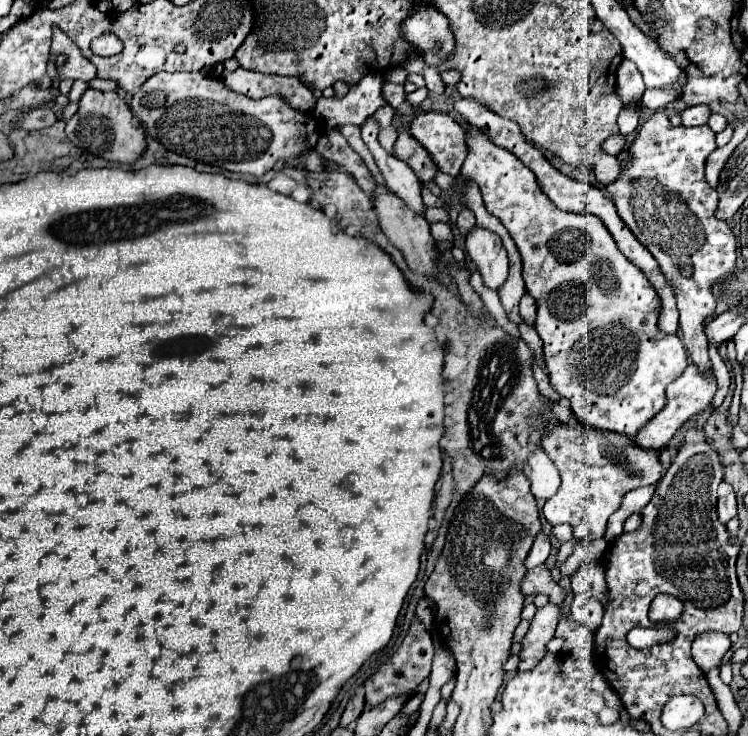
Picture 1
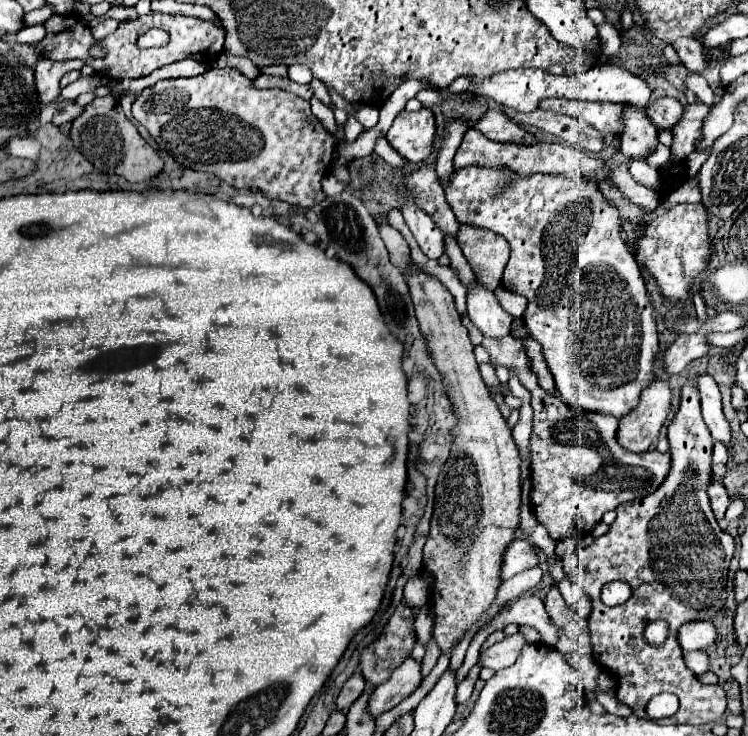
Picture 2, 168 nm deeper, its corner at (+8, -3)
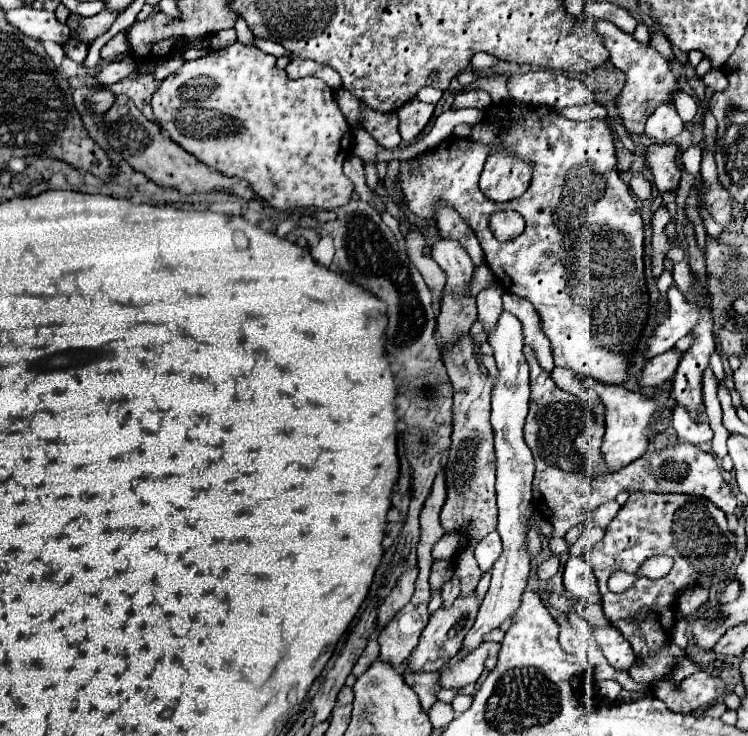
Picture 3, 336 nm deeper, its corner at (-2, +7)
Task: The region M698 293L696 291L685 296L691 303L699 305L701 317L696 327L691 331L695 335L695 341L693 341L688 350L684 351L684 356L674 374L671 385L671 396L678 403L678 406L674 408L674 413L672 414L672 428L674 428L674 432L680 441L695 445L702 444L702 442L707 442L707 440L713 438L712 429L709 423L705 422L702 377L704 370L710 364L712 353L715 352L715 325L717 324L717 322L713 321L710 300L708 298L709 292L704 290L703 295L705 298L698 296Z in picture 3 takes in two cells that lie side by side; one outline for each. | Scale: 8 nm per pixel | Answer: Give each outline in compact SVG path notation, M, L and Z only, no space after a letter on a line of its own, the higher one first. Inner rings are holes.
M704 290L702 296L698 296L698 291L692 292L692 294L686 295L688 301L699 305L701 309L701 317L691 331L695 335L695 341L690 345L688 350L684 351L684 356L674 374L672 379L672 397L678 403L678 406L686 408L688 412L692 415L694 422L703 423L705 421L704 413L704 398L702 393L702 377L704 370L710 364L710 357L712 353L715 352L715 325L717 322L713 321L713 314L711 311L710 300L708 298L709 292Z
M681 406L674 408L671 425L678 439L683 442L698 445L713 438L709 423L705 421L703 423L694 422L688 410Z

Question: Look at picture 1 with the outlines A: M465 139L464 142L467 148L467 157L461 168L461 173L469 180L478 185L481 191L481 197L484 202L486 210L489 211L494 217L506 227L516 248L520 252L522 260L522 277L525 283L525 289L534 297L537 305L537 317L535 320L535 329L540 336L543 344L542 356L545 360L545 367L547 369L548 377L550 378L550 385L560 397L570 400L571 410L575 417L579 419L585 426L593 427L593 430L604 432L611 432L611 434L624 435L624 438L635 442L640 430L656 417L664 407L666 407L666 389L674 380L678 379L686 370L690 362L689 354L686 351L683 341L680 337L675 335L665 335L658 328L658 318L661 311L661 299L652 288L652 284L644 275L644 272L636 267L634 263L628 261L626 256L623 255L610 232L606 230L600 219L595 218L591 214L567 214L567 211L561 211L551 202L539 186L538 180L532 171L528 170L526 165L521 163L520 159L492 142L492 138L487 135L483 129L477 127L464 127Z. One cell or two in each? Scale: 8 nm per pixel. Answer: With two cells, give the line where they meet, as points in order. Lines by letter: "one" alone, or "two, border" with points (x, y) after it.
A: one

